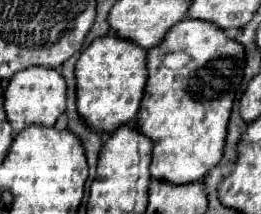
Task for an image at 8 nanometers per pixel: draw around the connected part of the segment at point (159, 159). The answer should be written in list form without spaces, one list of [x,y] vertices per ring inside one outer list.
[[[184,18],[166,32],[158,46],[148,50],[148,82],[136,122],[154,140],[152,178],[186,184],[202,180],[220,164],[244,68],[244,46],[204,20]]]

